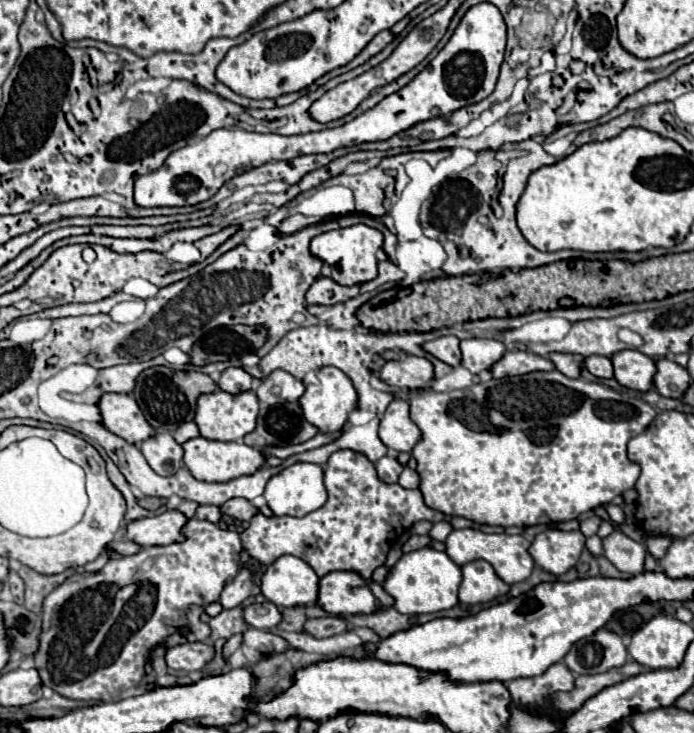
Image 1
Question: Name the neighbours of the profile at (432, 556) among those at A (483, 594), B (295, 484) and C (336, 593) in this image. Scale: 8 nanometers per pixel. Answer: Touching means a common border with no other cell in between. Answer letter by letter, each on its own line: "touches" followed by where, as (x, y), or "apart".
A: touches (459, 585)
B: apart
C: touches (389, 594)

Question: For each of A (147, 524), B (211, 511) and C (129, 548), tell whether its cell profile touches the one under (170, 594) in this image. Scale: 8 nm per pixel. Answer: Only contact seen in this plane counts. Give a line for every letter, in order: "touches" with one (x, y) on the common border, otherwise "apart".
A: touches (171, 542)
B: touches (208, 520)
C: touches (129, 554)

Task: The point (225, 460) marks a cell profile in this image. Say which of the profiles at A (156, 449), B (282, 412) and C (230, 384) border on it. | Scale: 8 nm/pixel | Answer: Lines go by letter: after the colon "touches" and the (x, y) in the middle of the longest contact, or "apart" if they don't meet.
A: touches (182, 455)
B: touches (250, 445)
C: apart

